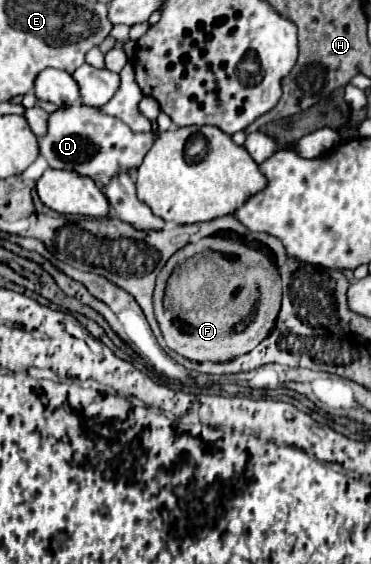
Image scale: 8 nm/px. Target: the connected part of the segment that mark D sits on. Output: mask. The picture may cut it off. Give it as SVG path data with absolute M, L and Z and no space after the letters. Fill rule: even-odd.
M70 106L50 114L48 134L38 140L40 156L48 160L52 168L72 168L84 176L96 180L102 188L118 172L128 172L132 166L140 166L146 152L152 148L158 132L136 134L118 118L102 114L92 106Z

